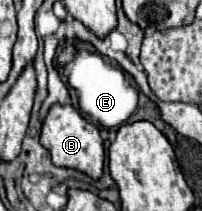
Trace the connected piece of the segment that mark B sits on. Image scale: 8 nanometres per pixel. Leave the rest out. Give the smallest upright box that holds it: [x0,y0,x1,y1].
[41,104,105,180]

